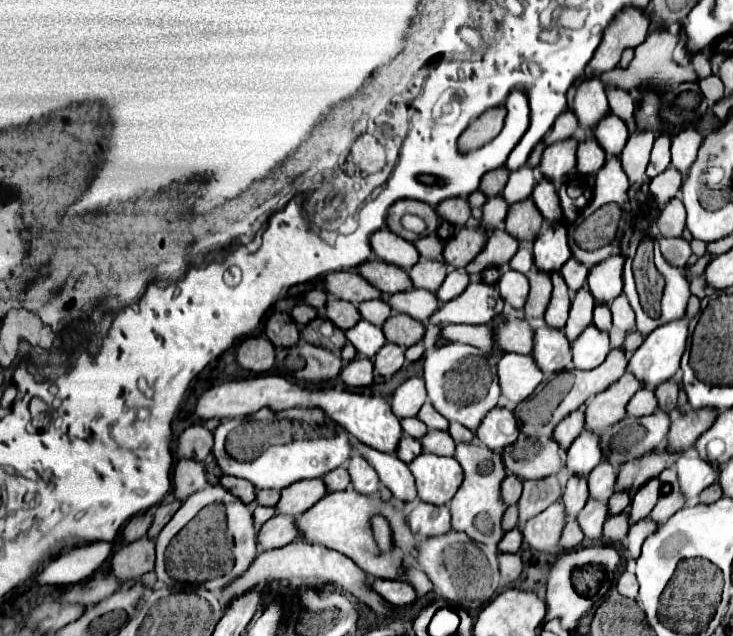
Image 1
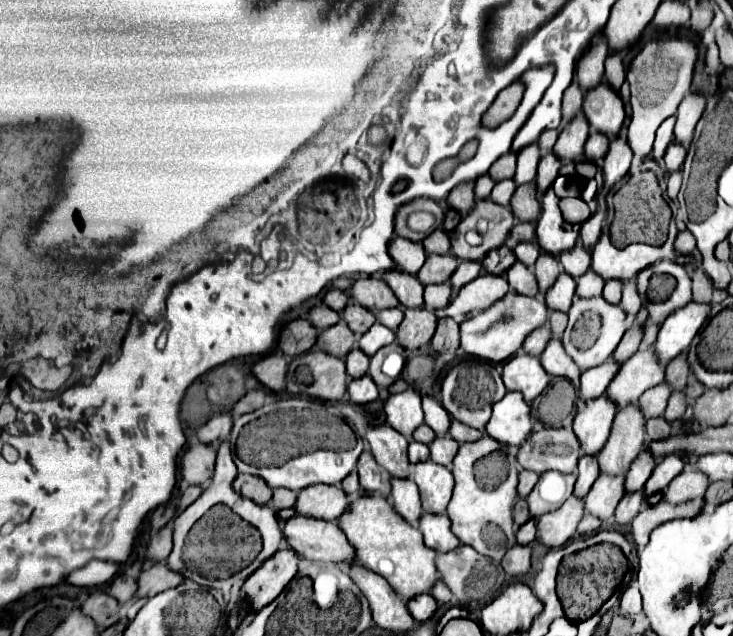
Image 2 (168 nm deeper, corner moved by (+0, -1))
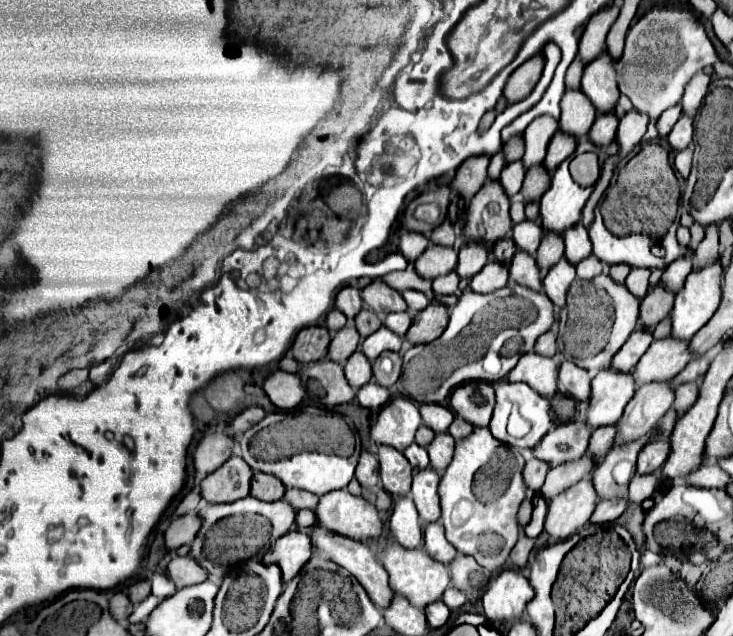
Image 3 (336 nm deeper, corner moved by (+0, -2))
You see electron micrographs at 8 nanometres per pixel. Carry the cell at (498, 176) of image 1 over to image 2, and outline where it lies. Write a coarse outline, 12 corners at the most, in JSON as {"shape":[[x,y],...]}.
{"shape":[[510,151],[492,163],[494,181],[512,179],[516,155]]}

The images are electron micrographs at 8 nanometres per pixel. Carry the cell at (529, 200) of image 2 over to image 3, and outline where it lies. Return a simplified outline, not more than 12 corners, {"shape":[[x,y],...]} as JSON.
{"shape":[[542,164],[526,170],[524,202],[538,202],[550,172]]}

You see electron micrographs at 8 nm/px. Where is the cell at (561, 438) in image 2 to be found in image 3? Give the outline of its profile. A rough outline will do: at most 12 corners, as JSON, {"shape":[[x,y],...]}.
{"shape":[[556,424],[532,448],[550,466],[586,454],[590,428]]}

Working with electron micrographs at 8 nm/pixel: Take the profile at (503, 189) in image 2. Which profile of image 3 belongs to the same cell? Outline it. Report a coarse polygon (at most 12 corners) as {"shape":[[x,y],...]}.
{"shape":[[512,162],[500,174],[506,196],[520,190],[524,180],[524,166]]}

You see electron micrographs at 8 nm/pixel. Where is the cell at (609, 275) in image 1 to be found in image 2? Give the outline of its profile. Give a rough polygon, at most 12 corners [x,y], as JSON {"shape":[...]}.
{"shape":[[604,227],[592,247],[592,269],[604,281],[628,281],[660,259],[680,265],[692,255],[632,243],[618,249]]}

